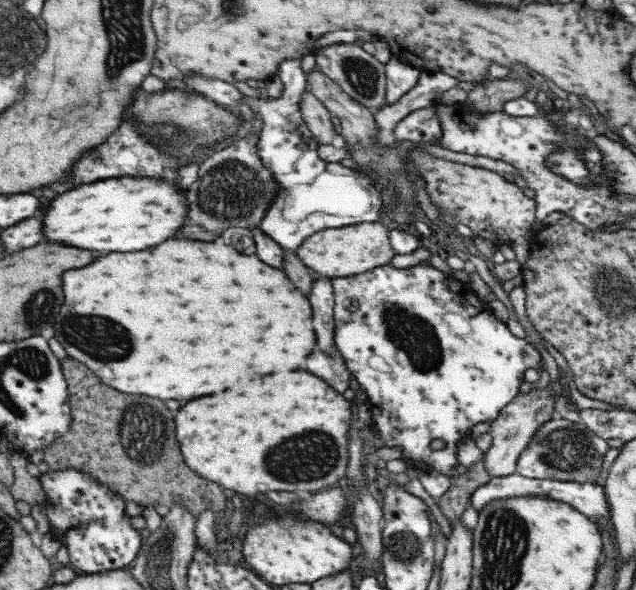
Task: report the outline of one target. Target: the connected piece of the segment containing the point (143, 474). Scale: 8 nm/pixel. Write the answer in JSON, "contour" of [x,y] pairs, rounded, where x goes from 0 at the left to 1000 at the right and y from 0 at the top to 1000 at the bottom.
{"contour":[[[107,602],[96,615],[96,629],[105,646],[113,714],[110,727],[69,761],[68,781],[77,795],[123,795],[138,802],[157,822],[170,822],[186,836],[198,854],[212,849],[230,863],[247,854],[270,861],[285,851],[299,856],[308,876],[330,864],[338,883],[349,886],[355,873],[349,849],[358,842],[340,819],[311,808],[289,788],[274,744],[274,703],[255,680],[186,666],[160,653],[135,619]]]}

